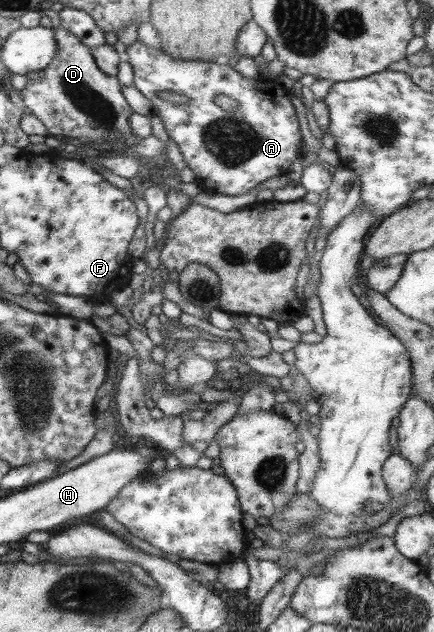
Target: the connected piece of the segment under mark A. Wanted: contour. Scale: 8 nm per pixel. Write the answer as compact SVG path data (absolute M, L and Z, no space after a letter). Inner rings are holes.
M139 39L125 47L127 62L133 72L132 84L139 93L151 102L150 115L157 116L164 125L169 139L176 143L177 149L183 156L195 178L198 179L205 193L227 196L239 196L257 187L271 177L283 177L289 172L292 162L302 158L298 153L300 131L295 109L291 104L292 92L282 84L271 79L246 78L233 68L231 63L213 63L203 60L175 60L161 52L161 49L149 49ZM159 91L174 91L187 97L183 103L170 103L157 97ZM215 95L225 95L237 101L237 108L223 110L214 102Z

